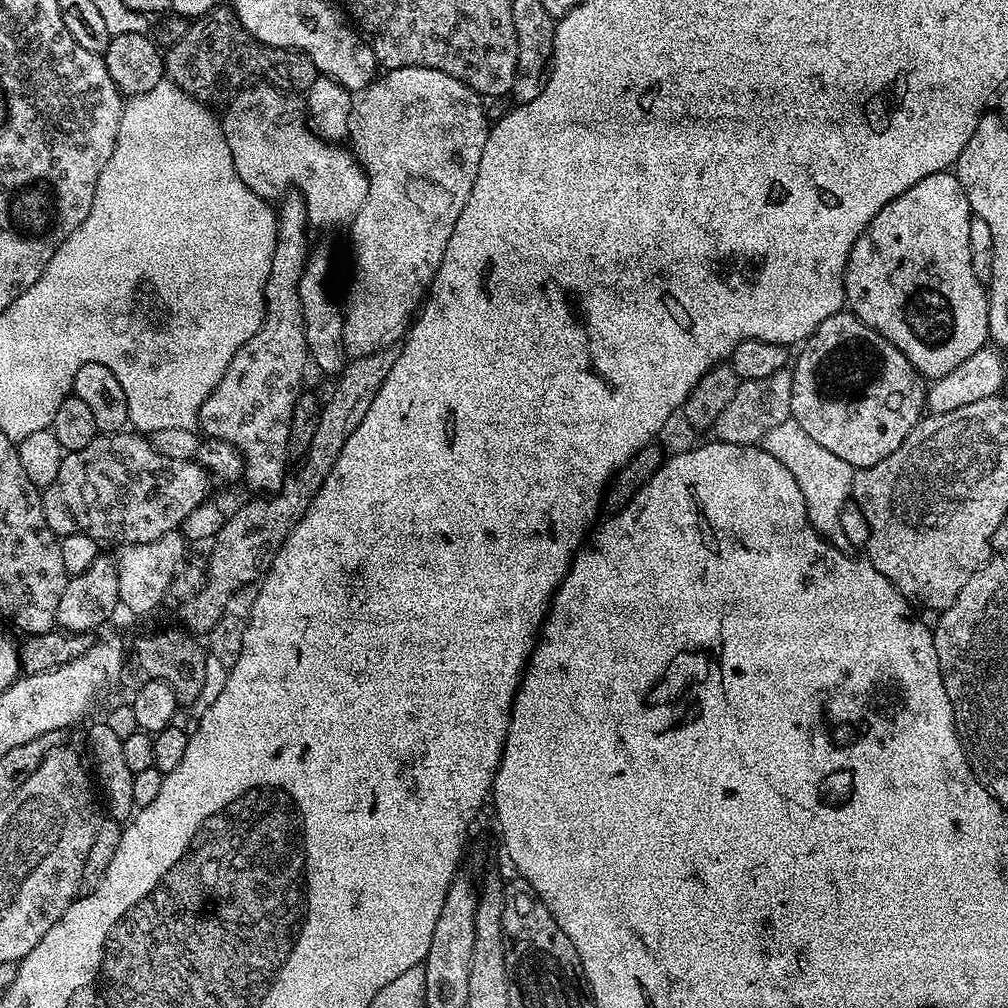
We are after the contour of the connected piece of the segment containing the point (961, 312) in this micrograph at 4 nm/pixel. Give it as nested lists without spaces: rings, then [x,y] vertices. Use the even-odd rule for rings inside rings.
[[[948,170],[935,172],[922,178],[922,182],[910,186],[910,190],[906,190],[898,198],[894,198],[887,204],[868,223],[867,228],[854,242],[848,255],[848,266],[844,269],[844,298],[847,307],[852,315],[857,316],[867,328],[872,329],[877,337],[889,340],[924,378],[939,378],[950,374],[958,365],[966,362],[966,358],[970,358],[970,354],[974,354],[978,349],[985,347],[988,340],[988,293],[985,285],[981,284],[980,279],[974,274],[970,263],[970,222],[972,217],[972,209],[968,206],[966,194],[960,183],[957,182],[955,175]]]

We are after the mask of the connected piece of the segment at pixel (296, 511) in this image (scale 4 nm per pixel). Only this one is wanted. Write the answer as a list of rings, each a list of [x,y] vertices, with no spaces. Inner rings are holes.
[[[377,350],[345,363],[343,372],[333,383],[336,385],[328,401],[323,401],[318,430],[314,430],[314,438],[310,438],[310,446],[306,450],[305,456],[308,457],[293,472],[291,469],[285,475],[283,484],[275,494],[267,498],[256,498],[260,500],[242,505],[233,516],[231,513],[225,519],[211,545],[213,548],[208,556],[206,573],[206,579],[212,583],[212,608],[216,608],[216,612],[212,612],[214,619],[222,618],[226,602],[236,592],[255,585],[267,573],[272,567],[276,551],[284,545],[284,539],[291,534],[292,527],[308,512],[313,498],[320,492],[322,482],[326,482],[326,478],[333,472],[334,462],[338,462],[338,454],[342,454],[342,446],[346,446],[346,438],[358,430],[362,418],[366,418],[366,410],[370,410],[370,402],[374,402],[382,382],[386,382],[386,374],[390,374],[394,359],[393,353],[388,352]]]

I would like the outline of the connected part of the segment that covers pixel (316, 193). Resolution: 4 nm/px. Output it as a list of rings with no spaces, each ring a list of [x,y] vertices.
[[[241,87],[232,100],[232,117],[223,121],[224,137],[230,146],[230,154],[234,166],[238,170],[238,178],[246,182],[246,186],[263,200],[276,202],[285,195],[286,190],[295,189],[303,196],[308,207],[308,218],[313,225],[340,224],[351,221],[356,211],[366,202],[368,193],[368,177],[363,168],[356,162],[355,156],[340,156],[336,148],[327,148],[325,141],[316,132],[304,136],[300,124],[268,124],[268,120],[292,120],[288,112],[276,112],[276,116],[268,116],[268,112],[248,112],[248,108],[256,108],[256,92],[252,92],[252,100],[248,100],[248,89]]]

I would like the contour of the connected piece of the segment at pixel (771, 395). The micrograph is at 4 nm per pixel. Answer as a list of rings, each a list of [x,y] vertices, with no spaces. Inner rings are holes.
[[[788,368],[766,378],[741,380],[734,399],[720,413],[714,425],[715,439],[726,444],[756,446],[774,426],[786,422],[792,415],[792,374]]]

